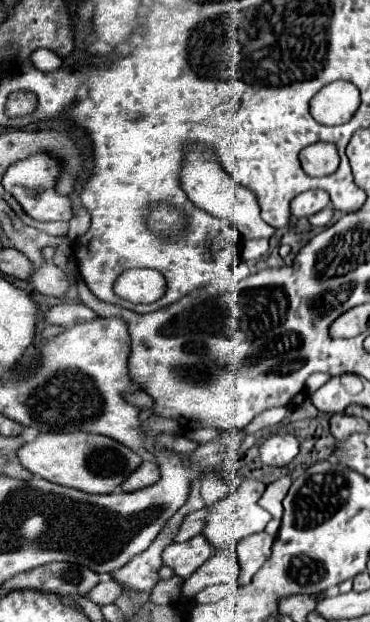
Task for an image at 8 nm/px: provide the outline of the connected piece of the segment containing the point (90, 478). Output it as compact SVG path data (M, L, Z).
M40 433L36 441L24 443L16 451L24 469L28 469L34 477L42 477L50 483L76 487L86 493L112 493L120 483L132 473L142 457L128 449L126 445L110 439L106 435L96 433Z

